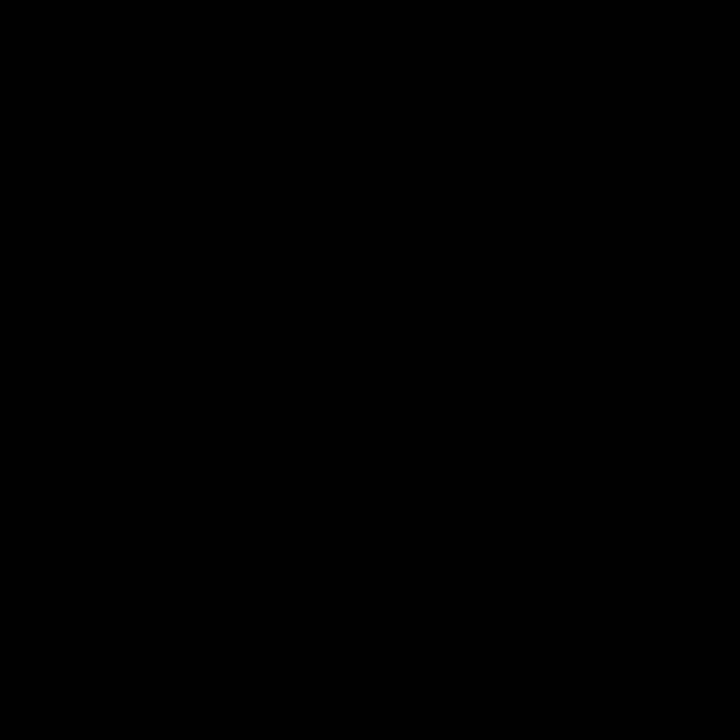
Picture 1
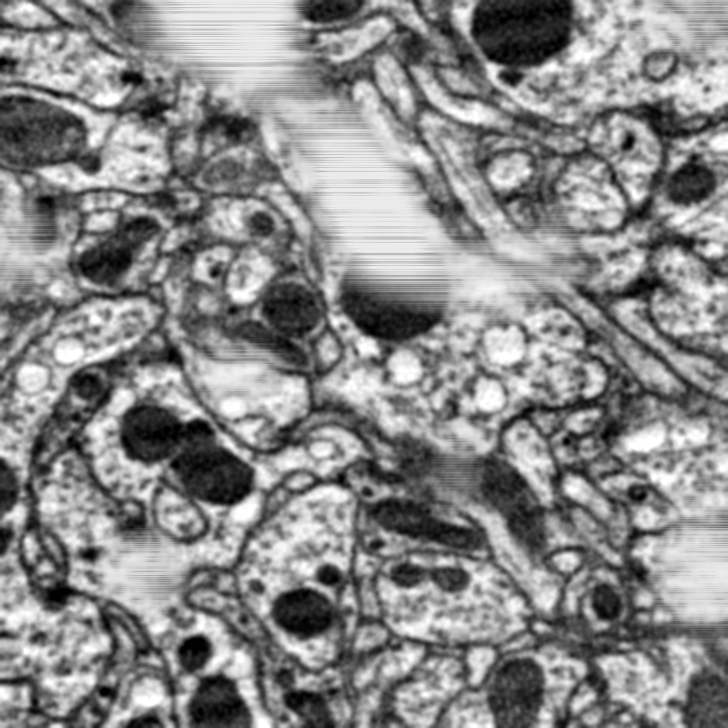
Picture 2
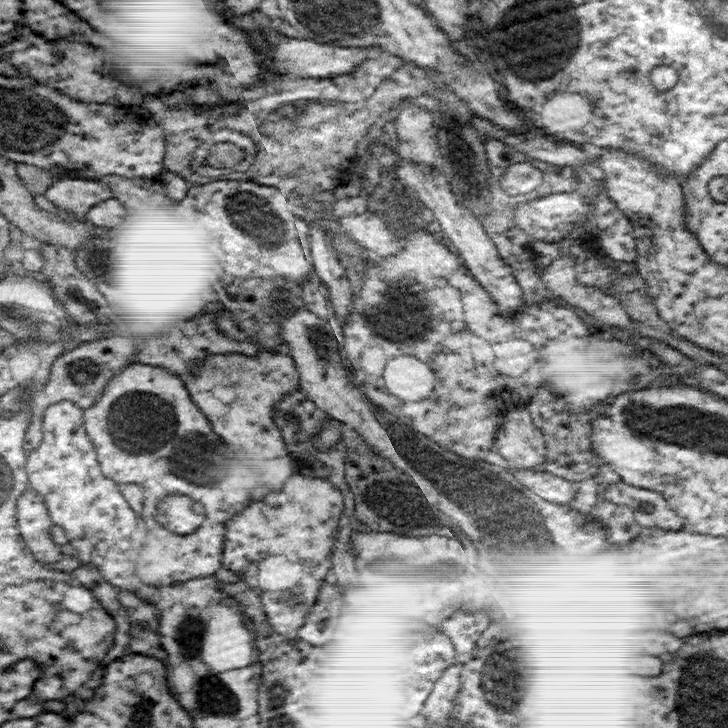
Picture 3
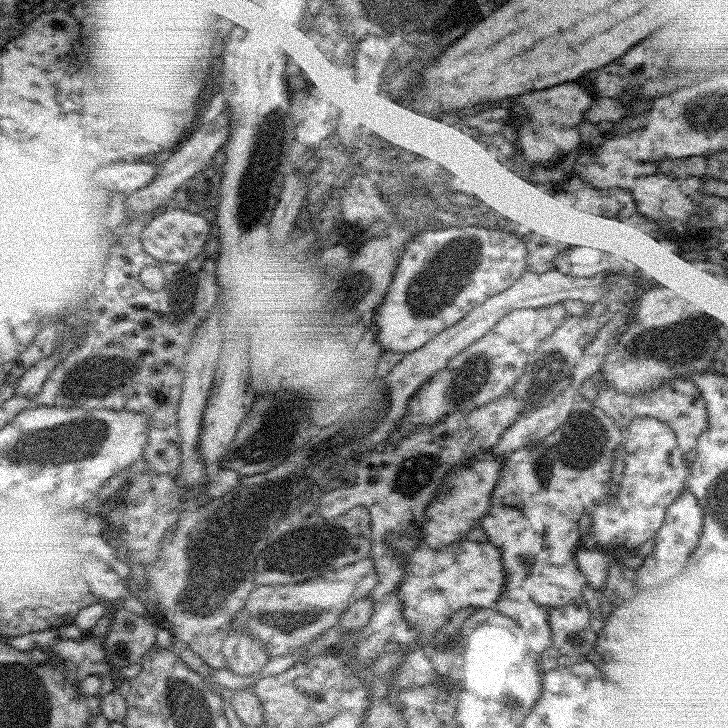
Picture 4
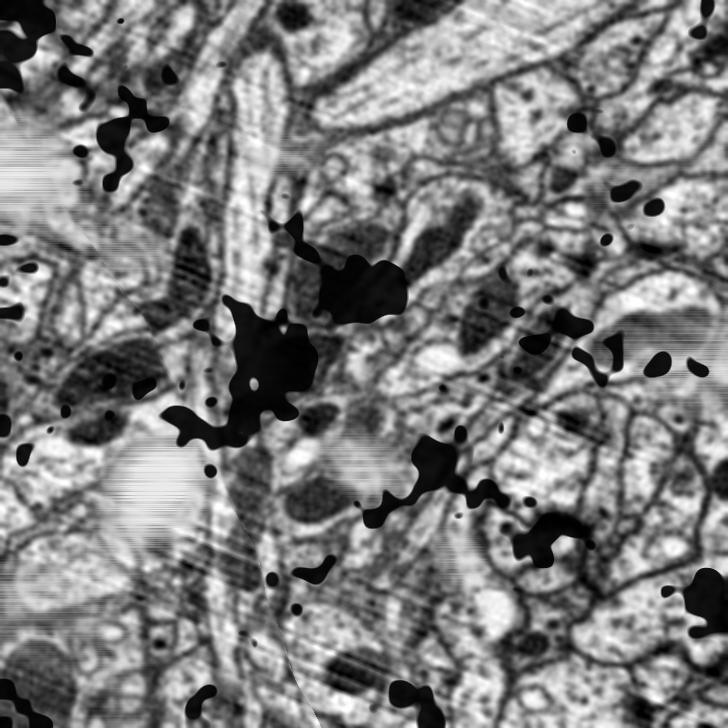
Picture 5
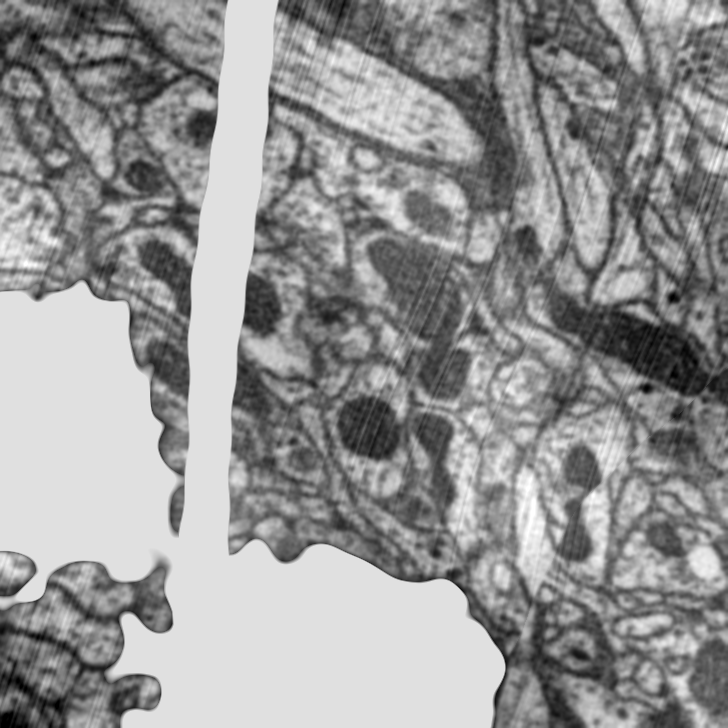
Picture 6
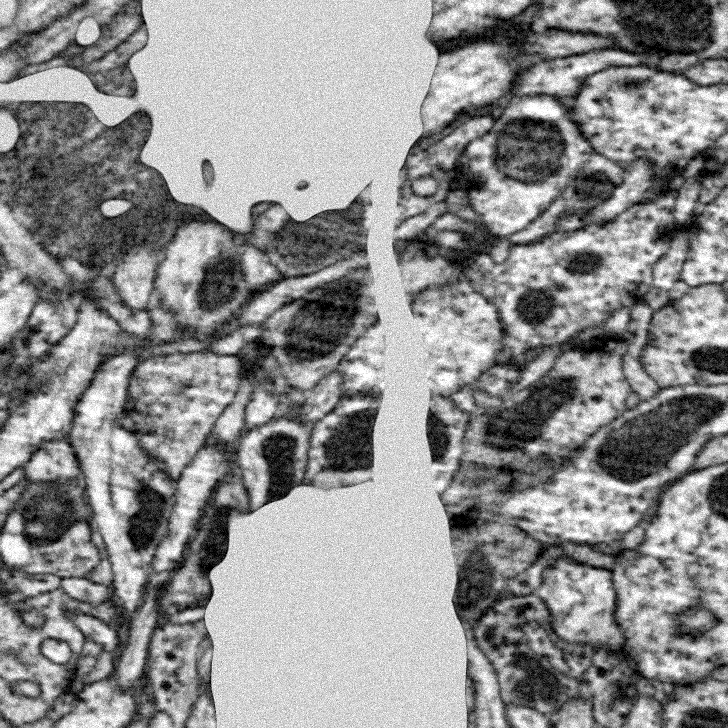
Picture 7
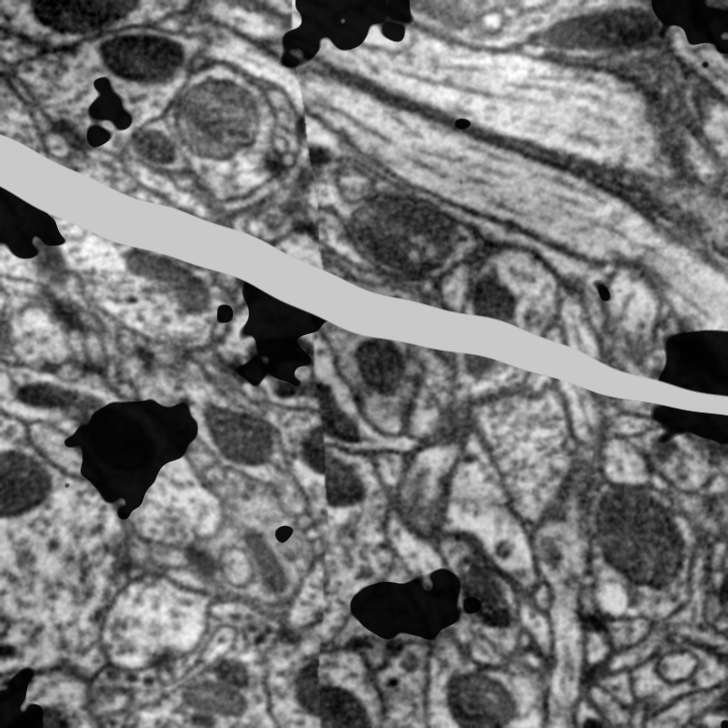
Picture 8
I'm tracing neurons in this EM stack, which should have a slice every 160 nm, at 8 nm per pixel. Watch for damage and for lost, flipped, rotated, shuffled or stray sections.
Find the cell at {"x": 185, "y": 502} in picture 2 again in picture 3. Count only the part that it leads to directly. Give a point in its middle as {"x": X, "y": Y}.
{"x": 179, "y": 514}

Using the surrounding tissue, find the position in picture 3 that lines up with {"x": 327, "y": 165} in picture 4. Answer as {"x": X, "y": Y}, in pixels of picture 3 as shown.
{"x": 392, "y": 147}

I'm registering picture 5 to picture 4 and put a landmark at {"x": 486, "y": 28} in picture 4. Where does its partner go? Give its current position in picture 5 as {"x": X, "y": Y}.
{"x": 476, "y": 5}

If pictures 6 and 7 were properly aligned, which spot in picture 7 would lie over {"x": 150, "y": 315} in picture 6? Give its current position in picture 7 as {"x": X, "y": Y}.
{"x": 584, "y": 328}

